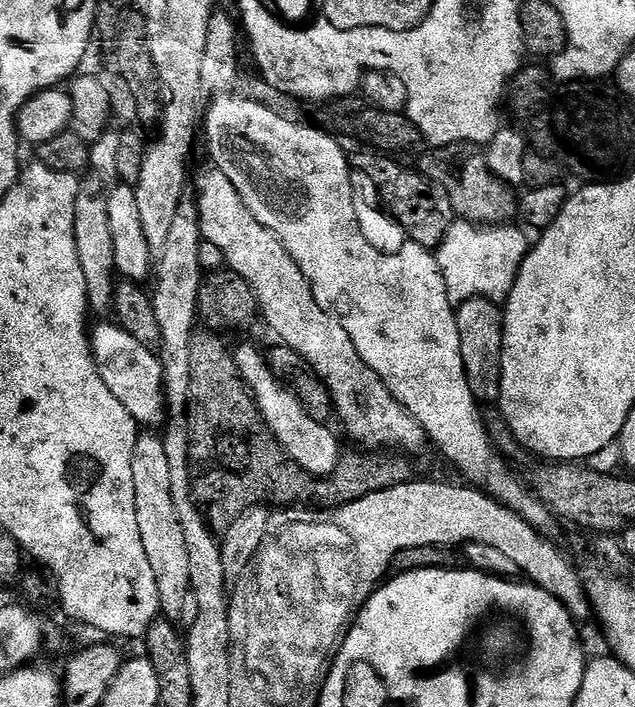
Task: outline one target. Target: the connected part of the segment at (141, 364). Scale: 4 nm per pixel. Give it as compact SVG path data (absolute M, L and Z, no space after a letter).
M115 323L100 324L91 329L90 343L92 357L96 363L102 382L106 382L106 390L130 410L137 425L163 425L166 420L166 401L164 399L164 371L160 365L160 357L149 345L138 342L138 338L130 338Z

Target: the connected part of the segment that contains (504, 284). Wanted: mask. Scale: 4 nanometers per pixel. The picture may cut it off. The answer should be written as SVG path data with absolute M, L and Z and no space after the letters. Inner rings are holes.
M453 219L450 230L446 230L446 238L434 252L453 305L474 299L507 301L530 247L529 233L523 227L512 227L516 226L477 226Z

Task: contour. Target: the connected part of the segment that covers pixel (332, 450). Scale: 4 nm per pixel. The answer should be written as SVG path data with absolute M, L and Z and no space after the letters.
M244 344L235 349L236 368L239 379L243 380L245 388L252 393L255 411L264 419L266 427L272 431L271 439L299 466L303 472L309 472L314 478L327 478L335 472L340 465L342 447L336 441L328 424L319 424L310 418L307 408L299 395L283 388L281 381L268 369L268 361L263 351L259 352L252 344Z

